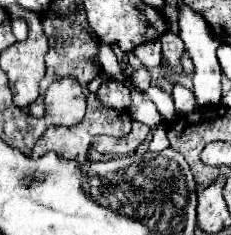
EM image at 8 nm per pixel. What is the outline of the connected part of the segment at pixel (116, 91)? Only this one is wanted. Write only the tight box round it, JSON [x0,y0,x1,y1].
[96,80,132,110]

